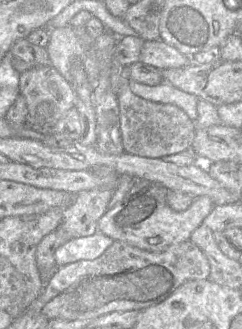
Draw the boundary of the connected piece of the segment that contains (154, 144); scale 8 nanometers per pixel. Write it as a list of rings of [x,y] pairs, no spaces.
[[[121,70],[121,90],[117,98],[124,152],[147,158],[163,158],[190,150],[197,129],[196,122],[173,104],[156,103],[135,95],[129,87],[130,80]]]

